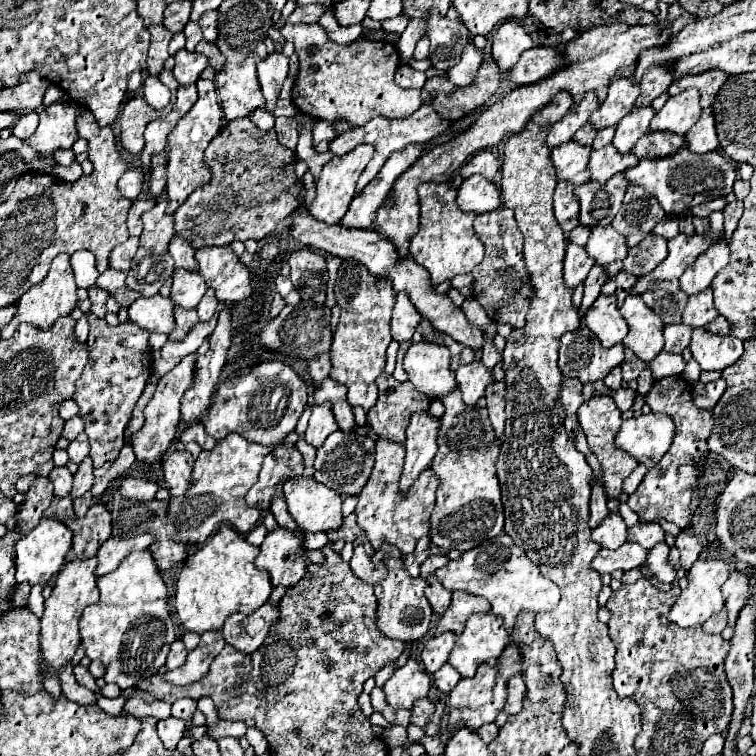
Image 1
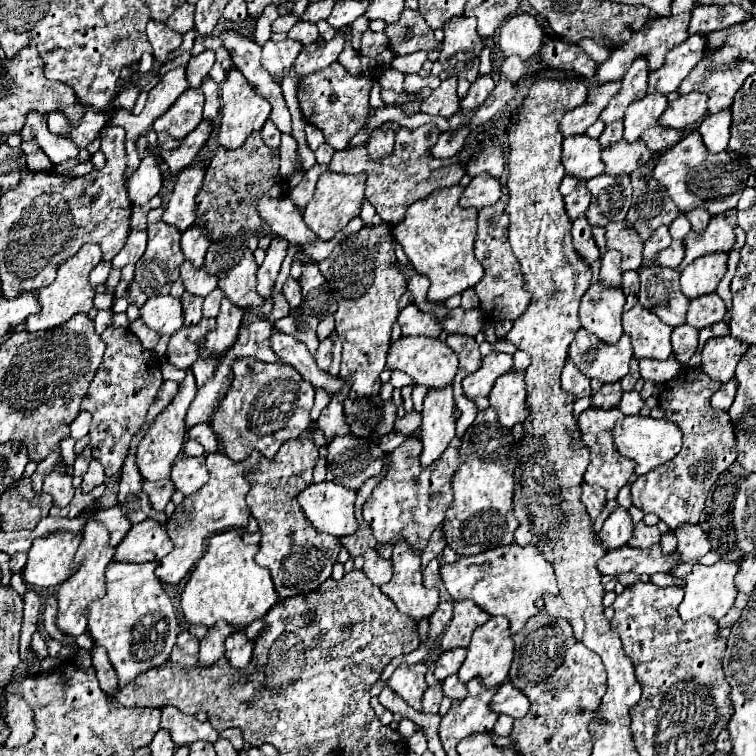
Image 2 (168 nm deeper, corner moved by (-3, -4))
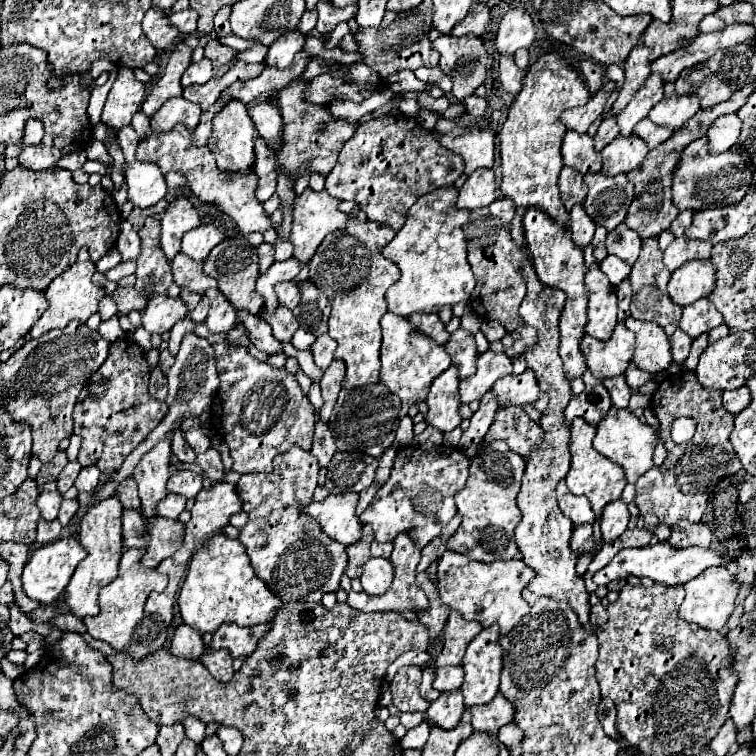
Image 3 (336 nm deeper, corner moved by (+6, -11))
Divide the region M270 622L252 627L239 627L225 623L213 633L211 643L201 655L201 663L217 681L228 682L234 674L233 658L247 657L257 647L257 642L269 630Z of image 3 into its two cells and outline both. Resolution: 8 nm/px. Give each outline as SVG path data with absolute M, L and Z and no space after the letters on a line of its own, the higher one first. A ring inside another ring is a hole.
M270 622L260 623L252 627L239 627L237 624L225 623L213 633L211 643L206 650L229 650L231 657L247 657L257 647L257 642L269 630Z
M225 648L206 650L200 660L217 681L228 682L232 679L234 674L233 657L229 650Z

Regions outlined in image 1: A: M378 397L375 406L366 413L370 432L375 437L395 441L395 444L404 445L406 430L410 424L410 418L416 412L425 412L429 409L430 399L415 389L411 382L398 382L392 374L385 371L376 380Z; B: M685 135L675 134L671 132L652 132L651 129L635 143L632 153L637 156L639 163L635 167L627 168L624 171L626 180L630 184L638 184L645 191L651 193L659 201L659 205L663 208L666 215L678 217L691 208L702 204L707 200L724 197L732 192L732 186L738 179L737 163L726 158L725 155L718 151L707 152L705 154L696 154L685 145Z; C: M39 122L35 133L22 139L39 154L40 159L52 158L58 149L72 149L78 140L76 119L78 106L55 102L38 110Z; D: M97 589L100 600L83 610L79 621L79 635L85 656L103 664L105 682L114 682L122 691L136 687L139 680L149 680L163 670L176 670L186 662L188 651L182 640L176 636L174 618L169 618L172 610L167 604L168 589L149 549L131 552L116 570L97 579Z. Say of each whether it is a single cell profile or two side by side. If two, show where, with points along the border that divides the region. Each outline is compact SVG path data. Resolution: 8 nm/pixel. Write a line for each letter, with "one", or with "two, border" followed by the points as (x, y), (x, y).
A: one
B: two, border (684, 144), (675, 155), (668, 157), (643, 157), (640, 159)
C: one
D: two, border (176, 637), (170, 644), (165, 658), (165, 669)

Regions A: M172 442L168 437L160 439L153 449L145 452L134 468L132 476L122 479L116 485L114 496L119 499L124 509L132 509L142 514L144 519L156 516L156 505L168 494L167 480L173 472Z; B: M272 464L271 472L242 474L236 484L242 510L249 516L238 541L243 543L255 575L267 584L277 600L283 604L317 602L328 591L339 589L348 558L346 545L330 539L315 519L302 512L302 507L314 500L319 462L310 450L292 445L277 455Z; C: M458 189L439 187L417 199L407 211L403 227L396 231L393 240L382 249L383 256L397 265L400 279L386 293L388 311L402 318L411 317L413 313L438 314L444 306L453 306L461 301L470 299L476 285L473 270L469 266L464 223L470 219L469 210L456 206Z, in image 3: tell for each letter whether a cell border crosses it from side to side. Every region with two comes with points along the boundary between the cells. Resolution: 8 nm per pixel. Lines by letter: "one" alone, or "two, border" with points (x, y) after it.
A: two, border (132, 475), (137, 485), (142, 513)
B: one
C: one

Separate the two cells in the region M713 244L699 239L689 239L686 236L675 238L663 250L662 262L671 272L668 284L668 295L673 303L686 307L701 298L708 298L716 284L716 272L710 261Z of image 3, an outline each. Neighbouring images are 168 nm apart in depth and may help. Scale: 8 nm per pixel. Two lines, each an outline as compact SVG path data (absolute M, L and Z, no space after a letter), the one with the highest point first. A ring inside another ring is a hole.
M681 236L663 250L662 262L672 272L688 261L710 259L713 247L712 243Z
M710 259L692 260L681 265L679 269L671 272L668 284L668 295L673 303L686 307L701 298L708 298L716 284L716 272Z

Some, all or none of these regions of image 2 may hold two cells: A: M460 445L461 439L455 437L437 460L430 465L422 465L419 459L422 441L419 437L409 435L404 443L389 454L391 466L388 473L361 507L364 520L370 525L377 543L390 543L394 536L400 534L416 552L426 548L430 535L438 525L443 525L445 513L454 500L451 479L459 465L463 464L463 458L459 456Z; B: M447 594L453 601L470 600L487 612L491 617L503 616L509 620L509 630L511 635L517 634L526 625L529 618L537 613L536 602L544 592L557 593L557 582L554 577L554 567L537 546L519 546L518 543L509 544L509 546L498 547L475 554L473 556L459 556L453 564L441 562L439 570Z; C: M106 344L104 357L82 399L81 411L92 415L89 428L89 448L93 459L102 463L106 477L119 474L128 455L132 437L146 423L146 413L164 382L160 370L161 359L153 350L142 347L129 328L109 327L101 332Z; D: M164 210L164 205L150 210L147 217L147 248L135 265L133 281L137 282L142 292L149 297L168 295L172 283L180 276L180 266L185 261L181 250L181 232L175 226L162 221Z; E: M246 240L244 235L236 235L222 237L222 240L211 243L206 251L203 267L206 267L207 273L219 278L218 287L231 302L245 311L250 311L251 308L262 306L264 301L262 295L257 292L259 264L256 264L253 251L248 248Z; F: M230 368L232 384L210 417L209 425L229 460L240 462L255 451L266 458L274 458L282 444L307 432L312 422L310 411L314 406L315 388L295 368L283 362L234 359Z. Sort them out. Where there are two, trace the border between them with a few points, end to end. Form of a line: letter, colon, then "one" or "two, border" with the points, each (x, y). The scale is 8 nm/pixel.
A: one
B: one
C: one
D: one
E: one
F: one

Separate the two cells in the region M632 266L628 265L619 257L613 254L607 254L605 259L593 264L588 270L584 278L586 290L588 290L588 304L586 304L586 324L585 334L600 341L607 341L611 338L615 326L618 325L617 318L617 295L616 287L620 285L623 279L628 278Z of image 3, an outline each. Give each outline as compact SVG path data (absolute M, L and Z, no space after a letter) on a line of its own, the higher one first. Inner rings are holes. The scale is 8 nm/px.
M607 254L607 257L597 264L615 288L620 285L623 279L628 278L632 269L632 266L613 254Z
M593 264L587 270L584 284L588 290L585 334L600 341L607 341L618 325L616 288L611 285L598 264Z

